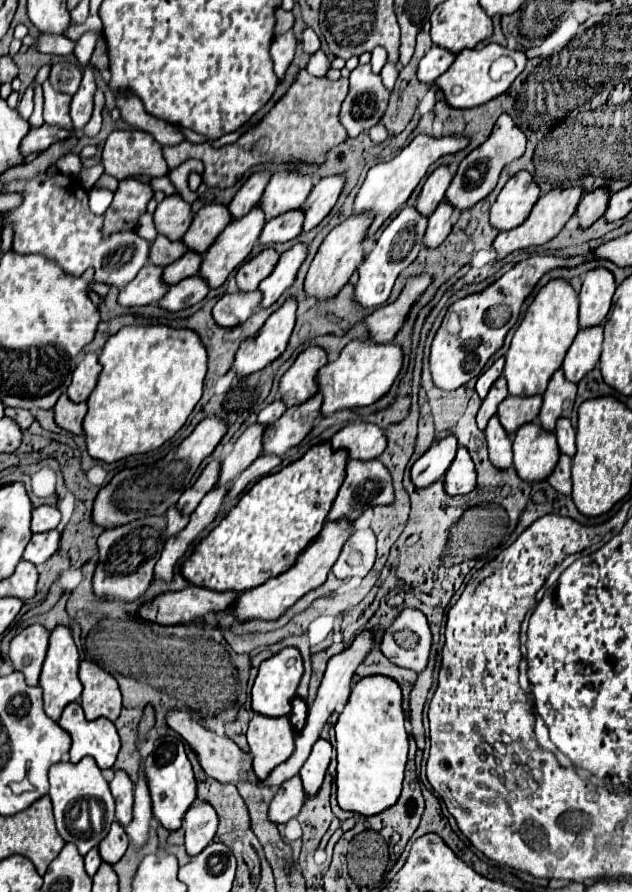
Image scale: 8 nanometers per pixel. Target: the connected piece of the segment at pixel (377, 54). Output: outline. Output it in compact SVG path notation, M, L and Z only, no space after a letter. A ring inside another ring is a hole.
M375 48L375 50L371 52L371 66L373 66L373 72L379 74L381 68L385 66L385 62L387 62L387 52L385 52L385 48Z

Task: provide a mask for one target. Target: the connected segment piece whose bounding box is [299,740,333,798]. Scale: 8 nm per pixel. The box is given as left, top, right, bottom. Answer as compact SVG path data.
M317 740L313 744L313 750L299 770L299 778L303 782L303 792L307 798L315 796L323 784L323 778L327 774L329 762L331 762L331 744L327 740Z

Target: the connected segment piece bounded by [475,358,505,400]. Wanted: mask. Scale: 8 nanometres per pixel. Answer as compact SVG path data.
M499 358L489 370L485 370L479 378L477 378L477 386L475 386L475 392L479 394L479 398L483 400L485 396L487 396L487 392L489 392L489 388L493 386L493 382L501 376L501 372L503 372L503 358Z

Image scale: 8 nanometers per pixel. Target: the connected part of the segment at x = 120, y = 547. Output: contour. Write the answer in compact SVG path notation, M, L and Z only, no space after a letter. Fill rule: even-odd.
M149 516L137 522L103 530L99 536L99 562L93 576L93 590L97 596L115 596L125 602L137 600L145 594L153 580L153 568L165 544L163 538L165 516Z

